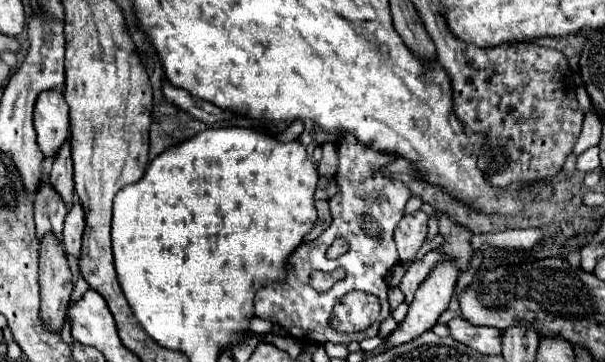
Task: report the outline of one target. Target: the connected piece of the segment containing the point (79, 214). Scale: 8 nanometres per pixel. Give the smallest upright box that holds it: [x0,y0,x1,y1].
[64,202,84,254]

